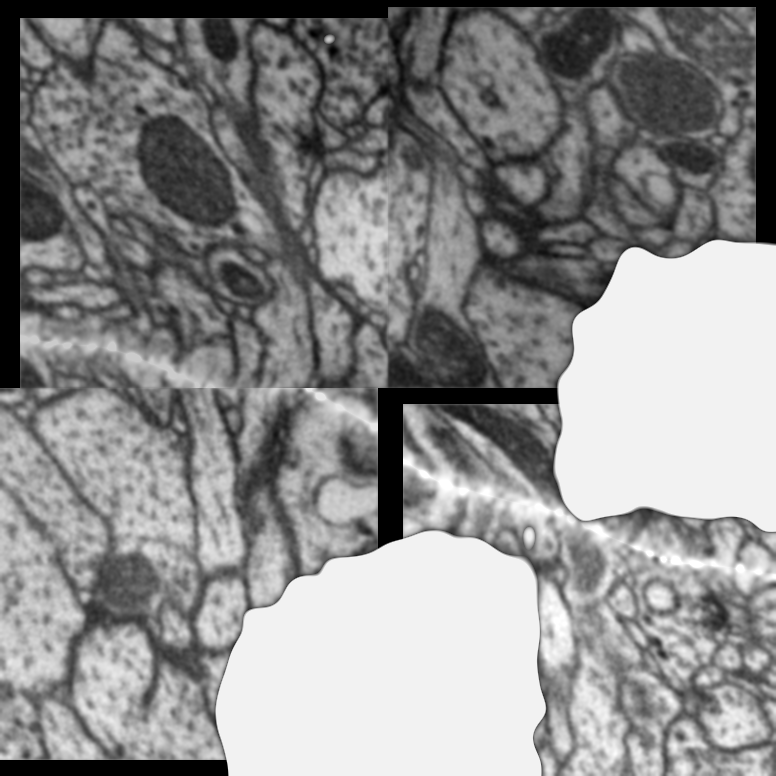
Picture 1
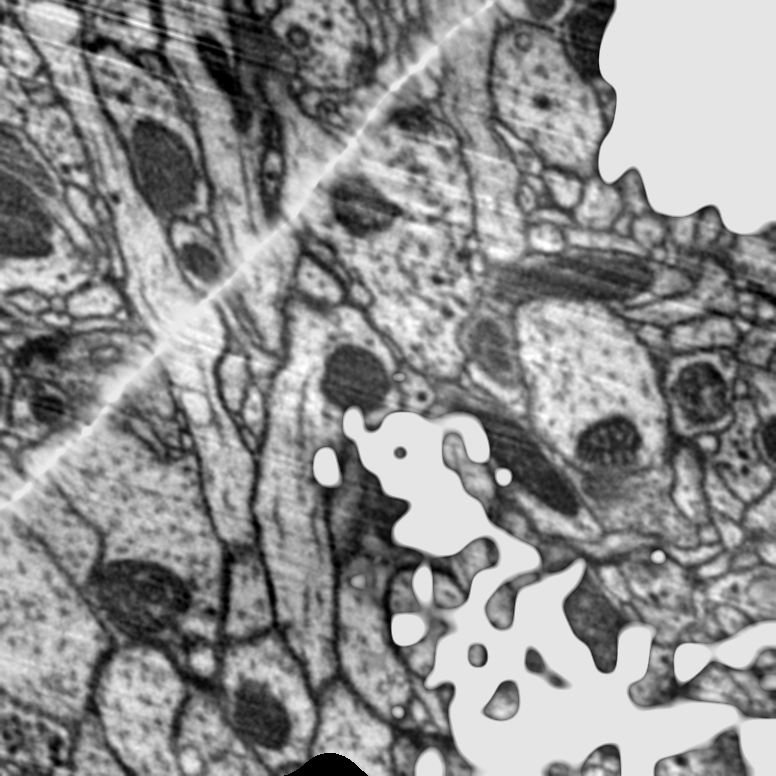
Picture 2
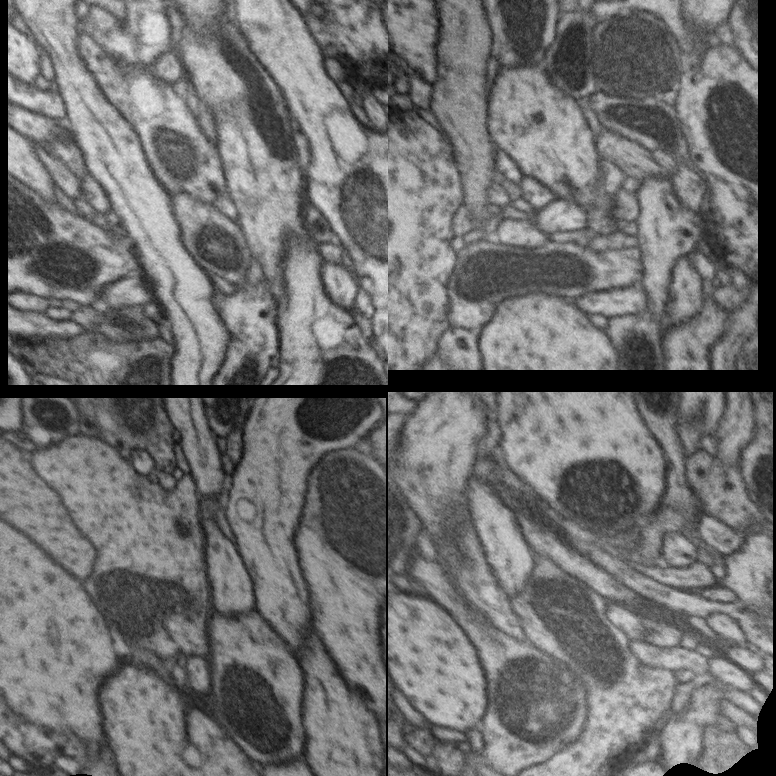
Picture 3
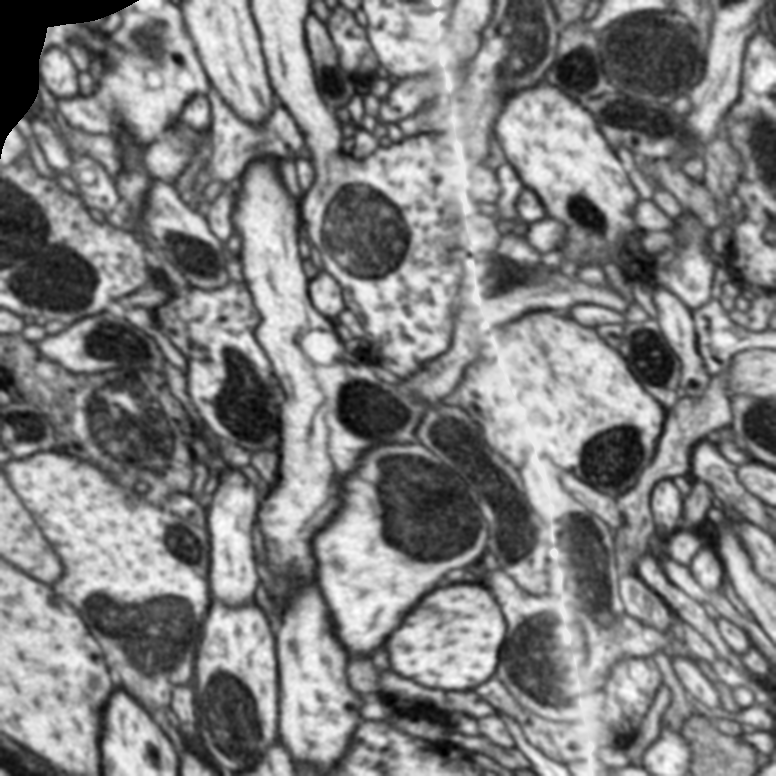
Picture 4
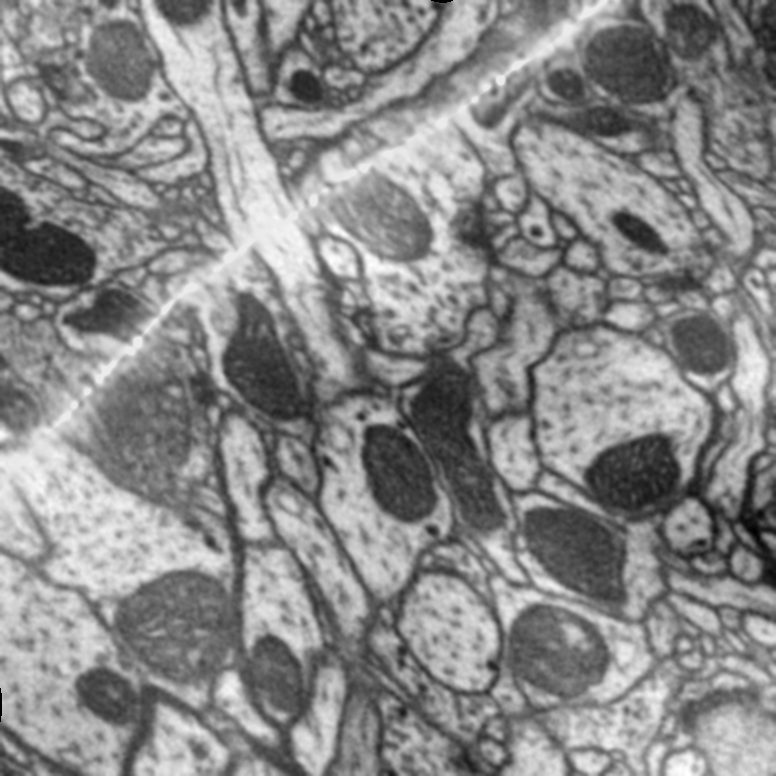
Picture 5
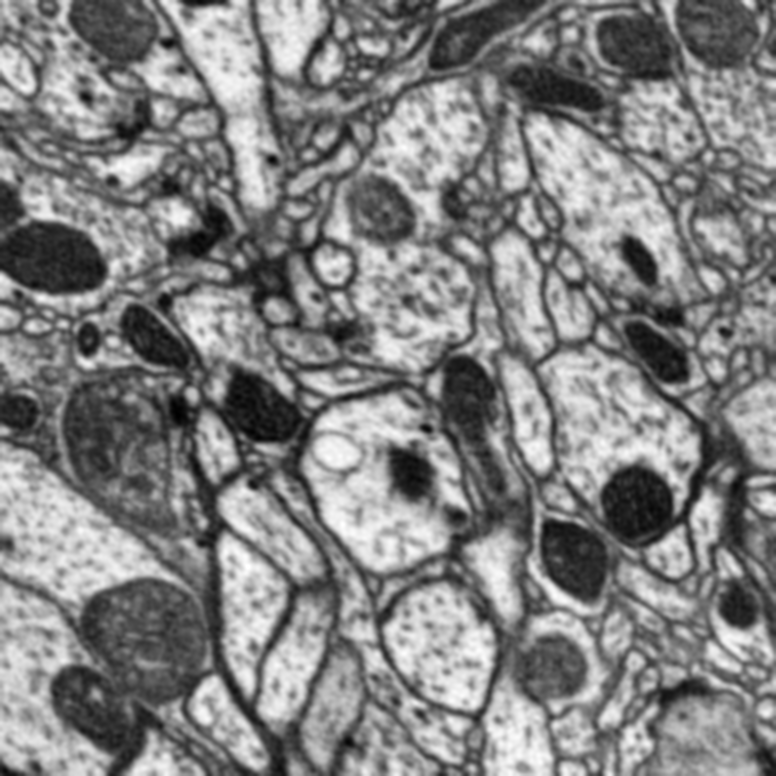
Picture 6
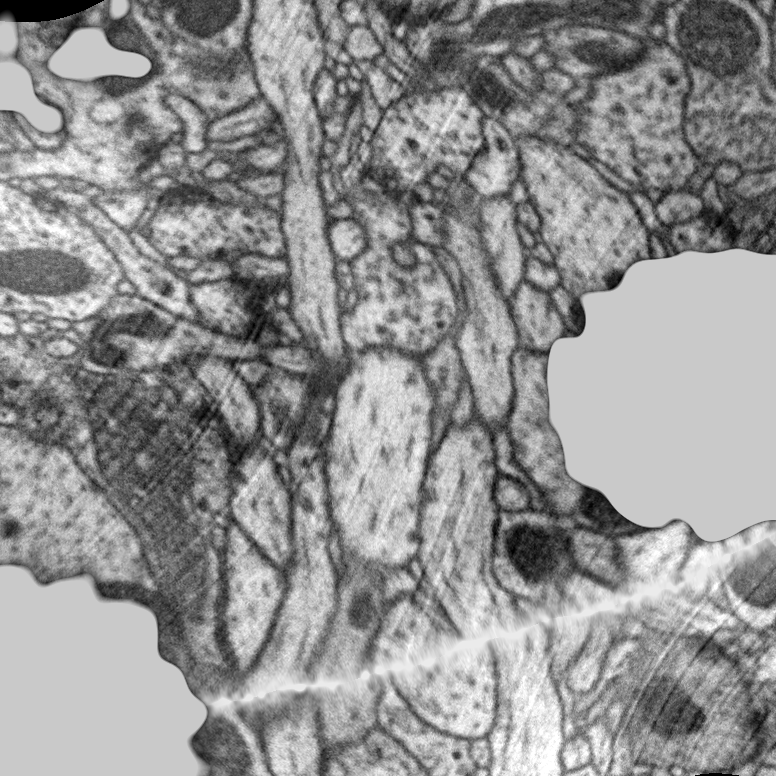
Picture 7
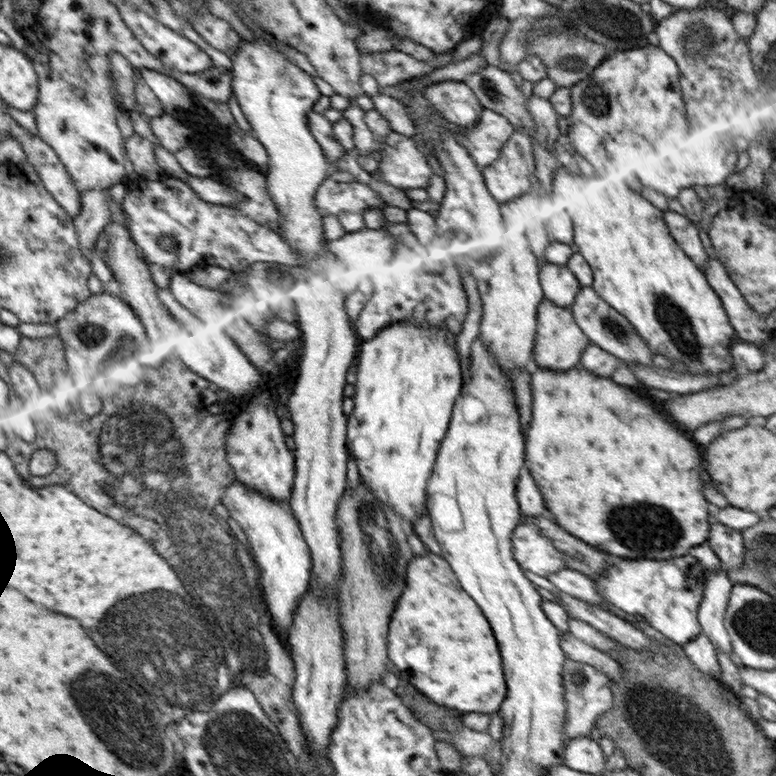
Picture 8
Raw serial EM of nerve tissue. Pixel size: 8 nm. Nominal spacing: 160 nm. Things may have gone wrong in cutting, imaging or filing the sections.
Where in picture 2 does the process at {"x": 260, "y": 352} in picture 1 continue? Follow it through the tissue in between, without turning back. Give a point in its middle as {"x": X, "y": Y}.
{"x": 254, "y": 411}

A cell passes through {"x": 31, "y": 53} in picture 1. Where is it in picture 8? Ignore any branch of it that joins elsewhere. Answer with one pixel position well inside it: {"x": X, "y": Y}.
{"x": 15, "y": 78}

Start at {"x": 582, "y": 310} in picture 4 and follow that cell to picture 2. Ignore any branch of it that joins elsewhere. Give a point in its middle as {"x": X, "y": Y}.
{"x": 714, "y": 292}

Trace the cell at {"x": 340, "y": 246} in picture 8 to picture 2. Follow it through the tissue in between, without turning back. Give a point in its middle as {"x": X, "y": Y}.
{"x": 320, "y": 284}

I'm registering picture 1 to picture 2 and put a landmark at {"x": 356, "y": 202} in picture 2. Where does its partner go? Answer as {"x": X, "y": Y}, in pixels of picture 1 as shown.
{"x": 367, "y": 229}

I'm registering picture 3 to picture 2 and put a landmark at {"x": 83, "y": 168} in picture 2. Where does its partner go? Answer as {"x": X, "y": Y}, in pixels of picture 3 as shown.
{"x": 84, "y": 165}

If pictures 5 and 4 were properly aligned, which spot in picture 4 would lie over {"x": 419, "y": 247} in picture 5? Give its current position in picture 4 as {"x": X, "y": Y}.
{"x": 399, "y": 254}

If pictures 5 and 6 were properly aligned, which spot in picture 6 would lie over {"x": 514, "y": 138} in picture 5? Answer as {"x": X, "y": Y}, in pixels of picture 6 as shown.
{"x": 513, "y": 106}

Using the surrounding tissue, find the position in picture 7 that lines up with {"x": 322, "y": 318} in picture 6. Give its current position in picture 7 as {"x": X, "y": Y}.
{"x": 329, "y": 296}

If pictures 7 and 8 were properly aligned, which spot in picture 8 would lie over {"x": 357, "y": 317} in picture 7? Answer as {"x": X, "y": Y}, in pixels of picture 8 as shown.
{"x": 370, "y": 312}

